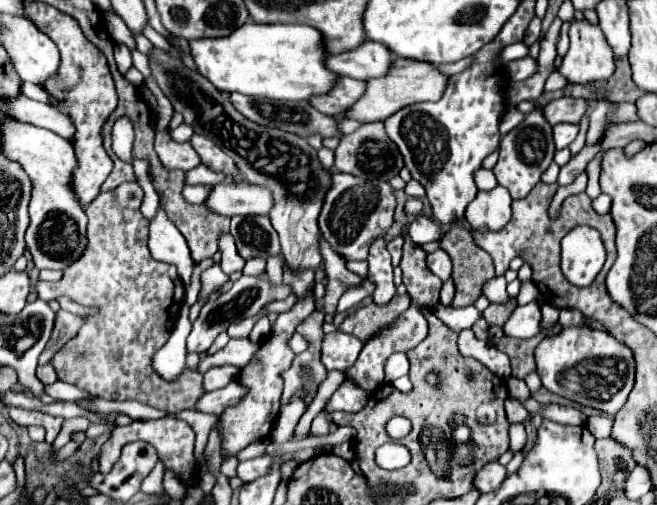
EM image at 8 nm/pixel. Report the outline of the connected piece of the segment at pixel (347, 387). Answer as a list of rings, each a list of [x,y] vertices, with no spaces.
[[[350,380],[342,382],[340,388],[334,392],[334,396],[328,400],[326,410],[328,414],[334,410],[346,410],[346,412],[358,412],[360,408],[364,408],[368,402],[368,392],[362,390],[360,386],[354,388],[354,384],[350,384]]]

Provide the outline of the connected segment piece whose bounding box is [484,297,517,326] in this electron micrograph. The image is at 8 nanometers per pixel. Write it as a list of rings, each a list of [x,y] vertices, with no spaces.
[[[510,297],[508,302],[504,302],[504,304],[490,304],[484,310],[484,318],[490,320],[490,326],[502,326],[516,306],[516,297]]]

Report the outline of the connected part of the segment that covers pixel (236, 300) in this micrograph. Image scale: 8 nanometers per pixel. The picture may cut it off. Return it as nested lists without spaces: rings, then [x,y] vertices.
[[[266,274],[258,276],[258,278],[250,278],[250,276],[242,276],[240,280],[236,280],[232,284],[232,288],[228,292],[224,292],[216,302],[206,302],[198,314],[198,318],[192,322],[192,332],[188,336],[188,352],[204,352],[212,346],[212,342],[216,340],[216,336],[220,332],[226,332],[226,328],[234,322],[240,322],[244,318],[256,316],[268,302],[272,300],[282,300],[290,294],[290,288],[286,284],[272,288],[268,284]]]

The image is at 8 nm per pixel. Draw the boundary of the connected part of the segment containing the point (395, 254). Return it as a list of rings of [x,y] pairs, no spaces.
[[[396,236],[392,242],[388,242],[388,252],[392,256],[392,266],[398,266],[400,258],[402,258],[402,238],[400,236]]]

